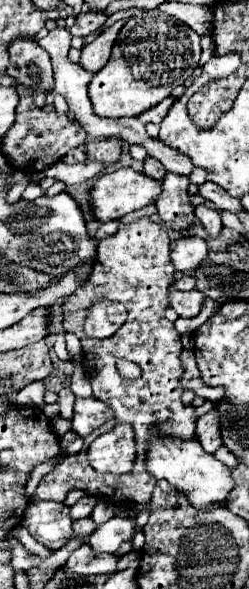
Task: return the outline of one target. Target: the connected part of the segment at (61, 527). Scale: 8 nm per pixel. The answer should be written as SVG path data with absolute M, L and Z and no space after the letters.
M32 500L24 512L22 526L40 544L58 550L72 536L72 520L68 506L62 502Z

